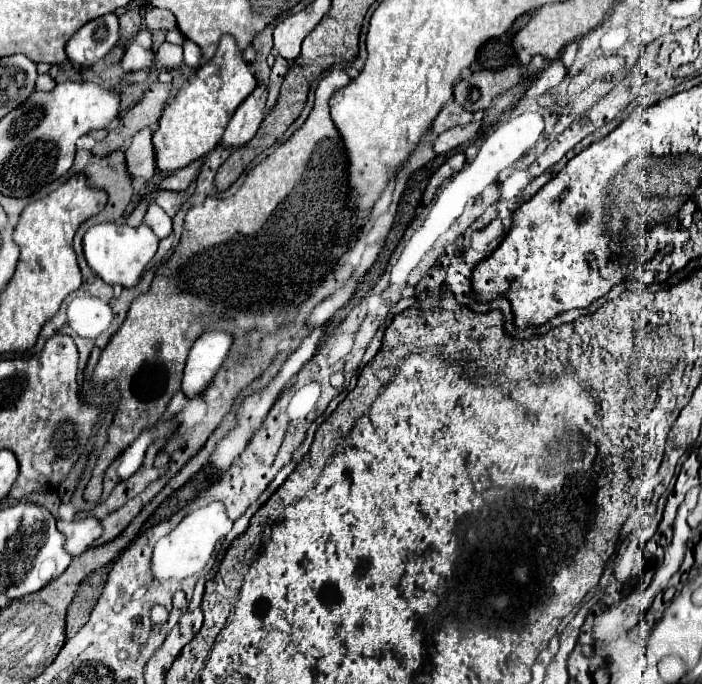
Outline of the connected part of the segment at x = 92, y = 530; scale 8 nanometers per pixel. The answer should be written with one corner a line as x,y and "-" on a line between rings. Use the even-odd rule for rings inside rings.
84,518
84,520
58,520
58,530
66,536
66,552
70,556
80,556
86,552
98,536
102,536
102,524
98,518

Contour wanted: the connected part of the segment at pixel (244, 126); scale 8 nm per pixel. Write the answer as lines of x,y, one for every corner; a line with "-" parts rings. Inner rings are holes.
258,84
254,92
238,106
232,120
226,126
226,132
222,136
222,146
242,146
252,140
252,136
258,132
258,126
264,118
264,104
266,104
268,88
264,84

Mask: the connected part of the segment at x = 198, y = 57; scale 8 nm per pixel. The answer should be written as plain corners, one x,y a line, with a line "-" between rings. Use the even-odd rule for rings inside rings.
186,40
184,42
184,62
188,64
188,66
200,66
200,62
202,62
202,54
200,54
200,48
192,42
192,40

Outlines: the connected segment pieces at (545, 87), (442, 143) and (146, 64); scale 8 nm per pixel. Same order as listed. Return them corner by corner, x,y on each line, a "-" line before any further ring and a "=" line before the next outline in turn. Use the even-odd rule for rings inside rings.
560,60
552,62
552,64
536,78
536,82
526,90
526,96
528,96
528,98
538,98
538,96
542,96
542,94
548,92
550,88
558,86
558,84
564,80
564,76
566,76
564,64
562,64
=
470,122
466,126
454,126
446,132
442,132
438,136
438,142
434,144
434,152
446,154
446,152
450,152
462,144
468,144
470,140
474,140
478,136
480,128
482,128
482,122
=
138,32
130,46
126,48
126,54
120,62
122,70
126,72
136,72
136,70
146,70
152,66
154,52
152,52
152,38
148,32

